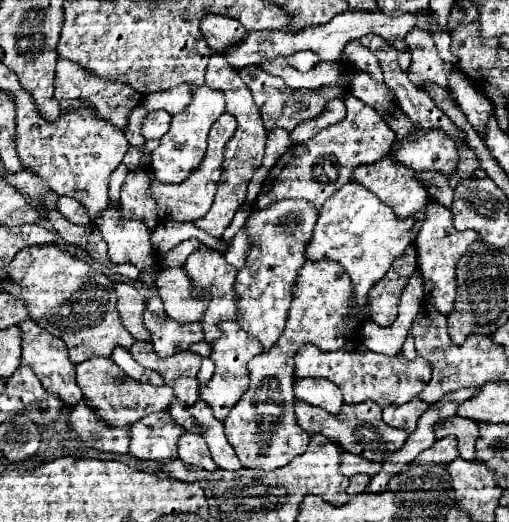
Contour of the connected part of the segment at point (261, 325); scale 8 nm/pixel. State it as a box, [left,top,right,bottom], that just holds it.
[234,200,318,350]

